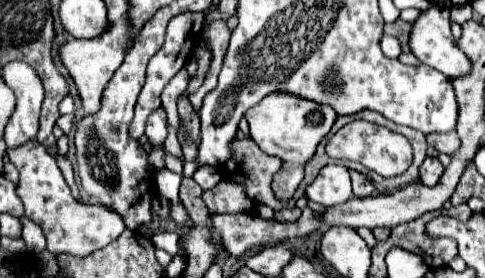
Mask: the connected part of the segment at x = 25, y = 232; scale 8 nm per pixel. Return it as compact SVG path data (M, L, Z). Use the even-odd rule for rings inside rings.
M22 217L20 221L22 221L22 227L24 227L22 229L22 239L26 243L27 250L35 253L43 251L46 248L46 239L42 229L38 225L30 223L30 219L26 219L26 217Z

